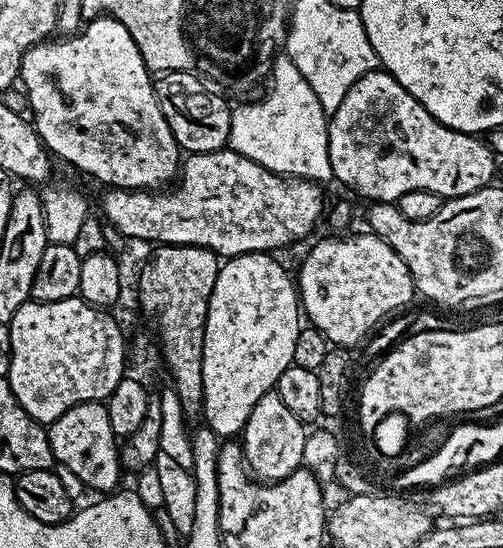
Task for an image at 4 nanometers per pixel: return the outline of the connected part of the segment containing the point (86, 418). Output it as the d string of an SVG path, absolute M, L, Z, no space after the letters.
M89 400L83 404L72 406L60 418L56 418L53 424L49 425L48 435L50 438L50 449L55 461L63 464L76 479L90 488L95 488L98 494L109 494L119 487L118 475L124 472L124 465L120 459L120 444L112 434L112 426L108 422L108 410L105 403L97 400Z

